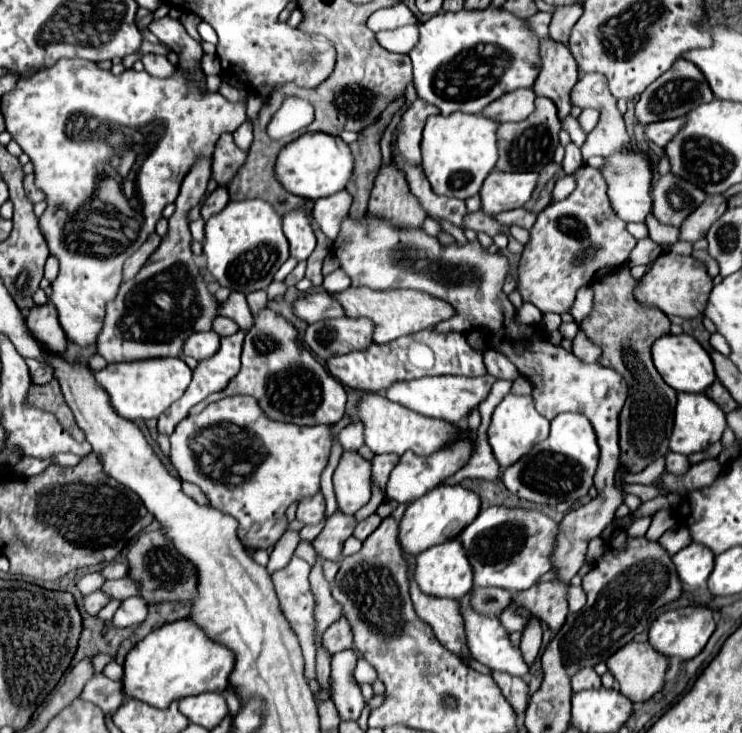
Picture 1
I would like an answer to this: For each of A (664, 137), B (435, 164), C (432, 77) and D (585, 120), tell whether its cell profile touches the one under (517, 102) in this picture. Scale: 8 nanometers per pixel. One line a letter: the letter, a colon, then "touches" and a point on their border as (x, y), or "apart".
A: apart
B: touches (489, 118)
C: touches (504, 94)
D: apart

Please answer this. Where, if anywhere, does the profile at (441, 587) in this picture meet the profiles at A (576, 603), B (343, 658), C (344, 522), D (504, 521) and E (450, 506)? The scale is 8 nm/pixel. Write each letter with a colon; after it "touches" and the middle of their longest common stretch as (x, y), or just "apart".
A: apart
B: apart
C: apart
D: touches (468, 560)
E: touches (434, 545)

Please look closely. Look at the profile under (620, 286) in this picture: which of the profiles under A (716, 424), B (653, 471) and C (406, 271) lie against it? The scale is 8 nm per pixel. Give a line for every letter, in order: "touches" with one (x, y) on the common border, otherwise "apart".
A: touches (673, 421)
B: touches (647, 466)
C: touches (621, 408)

